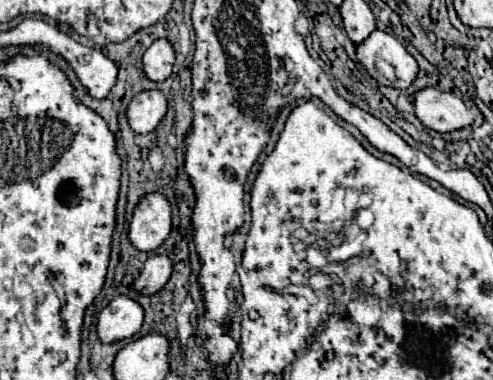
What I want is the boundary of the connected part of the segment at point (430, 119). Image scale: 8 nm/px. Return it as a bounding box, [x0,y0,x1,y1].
[414,88,474,132]

